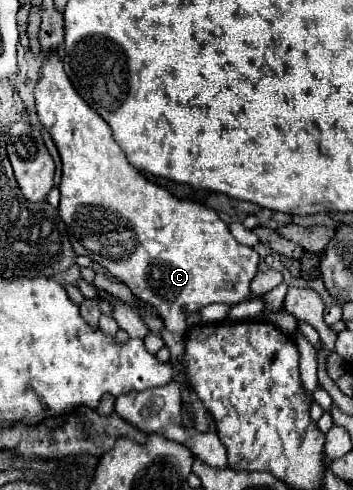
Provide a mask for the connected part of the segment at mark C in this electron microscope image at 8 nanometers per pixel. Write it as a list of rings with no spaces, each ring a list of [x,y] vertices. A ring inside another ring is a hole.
[[[59,58],[43,62],[41,80],[35,88],[35,104],[41,124],[49,130],[61,154],[63,178],[59,184],[59,216],[67,228],[73,228],[69,230],[69,240],[79,256],[95,260],[111,272],[111,276],[127,284],[139,300],[153,304],[165,326],[173,332],[187,330],[185,318],[207,304],[237,304],[249,296],[249,284],[257,274],[259,254],[253,248],[239,244],[215,210],[197,202],[177,200],[165,188],[151,184],[139,170],[129,166],[125,152],[111,136],[109,124],[73,90]]]

